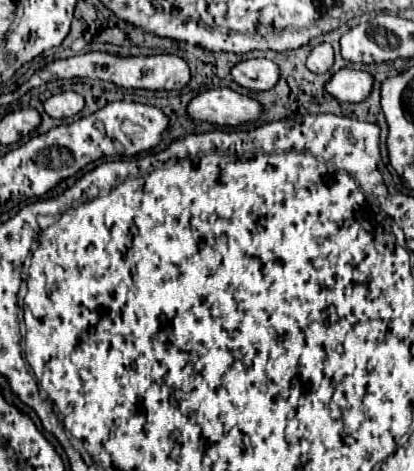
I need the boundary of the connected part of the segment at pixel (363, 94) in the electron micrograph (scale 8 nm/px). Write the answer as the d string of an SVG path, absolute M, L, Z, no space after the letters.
M341 68L325 84L327 94L341 102L363 102L371 92L373 78L369 72Z

